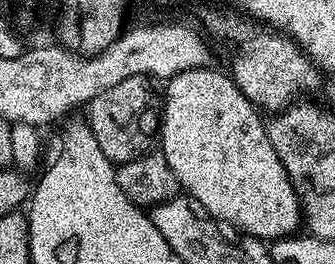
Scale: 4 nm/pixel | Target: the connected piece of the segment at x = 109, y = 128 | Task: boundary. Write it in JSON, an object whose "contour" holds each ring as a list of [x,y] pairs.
{"contour":[[[133,76],[116,82],[104,90],[88,105],[88,123],[100,150],[115,165],[135,160],[155,147],[156,137],[160,132],[160,96],[154,93],[151,77]]]}

